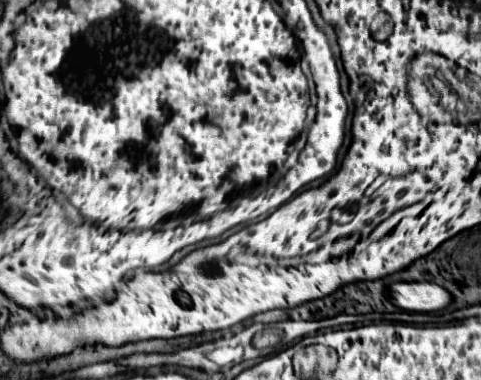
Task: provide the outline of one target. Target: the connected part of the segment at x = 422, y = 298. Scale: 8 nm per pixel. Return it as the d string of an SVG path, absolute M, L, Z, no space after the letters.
M395 283L391 285L391 301L405 311L431 313L451 305L451 293L433 283Z

